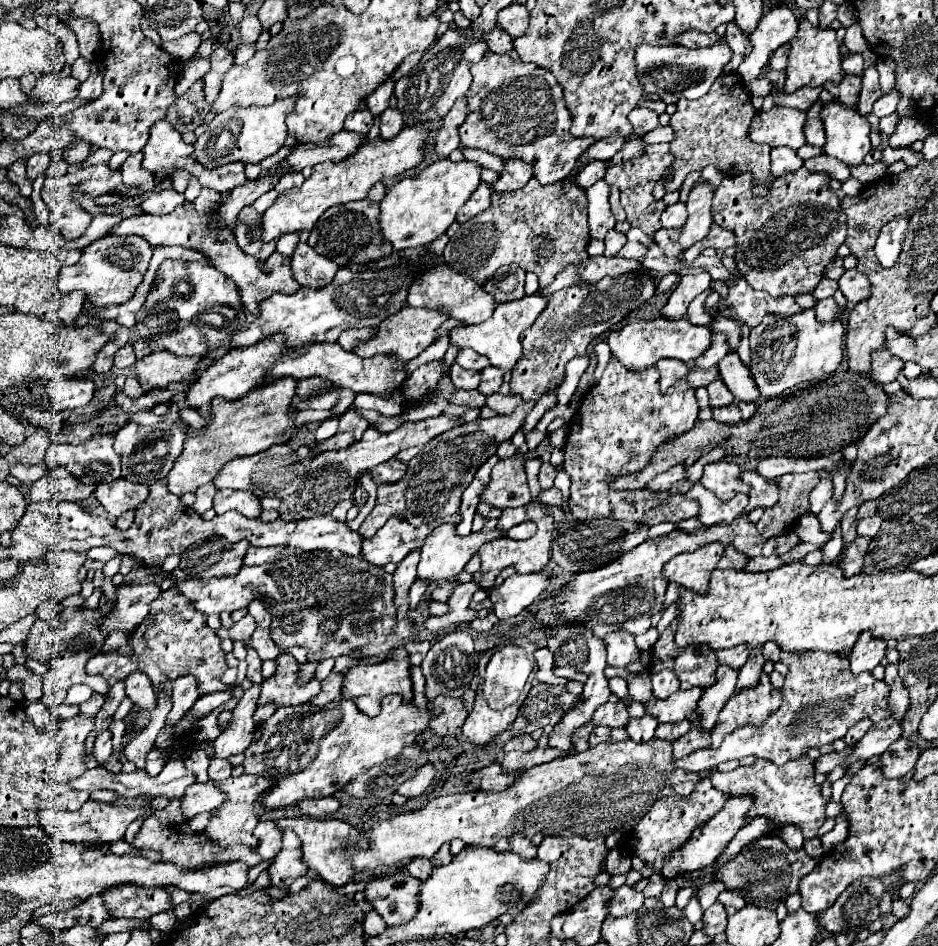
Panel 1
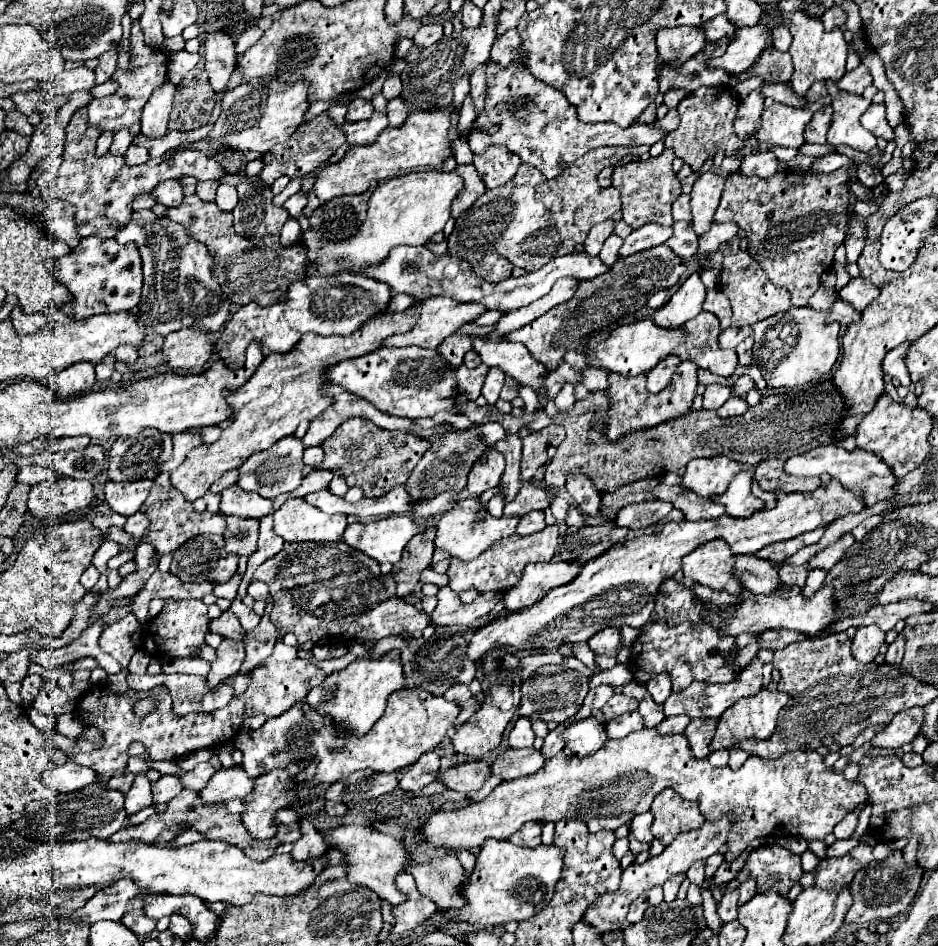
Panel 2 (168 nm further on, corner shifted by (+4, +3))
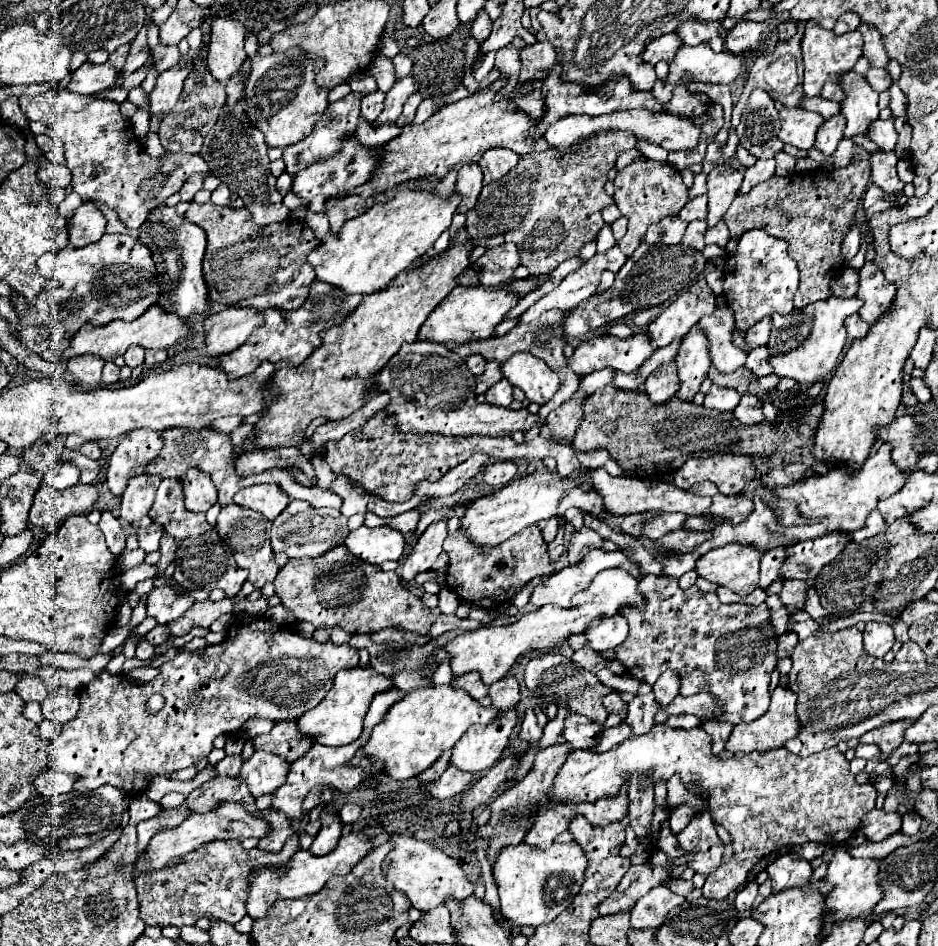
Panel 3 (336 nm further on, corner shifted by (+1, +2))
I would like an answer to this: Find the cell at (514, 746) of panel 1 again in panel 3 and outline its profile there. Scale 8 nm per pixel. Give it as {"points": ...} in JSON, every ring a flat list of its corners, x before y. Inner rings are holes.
{"points":[[529,707,529,709,525,711,519,737,521,737,523,741,527,741,527,743,537,743,537,741,541,739,541,735,543,735,543,729,537,725,537,717,535,717,533,709]]}

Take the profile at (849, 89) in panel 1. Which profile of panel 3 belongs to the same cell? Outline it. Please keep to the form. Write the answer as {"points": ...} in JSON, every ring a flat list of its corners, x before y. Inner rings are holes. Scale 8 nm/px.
{"points":[[871,67,869,71,867,71,867,81,869,81,869,85,875,89,875,91,887,91,889,87,891,87,891,83,893,83,893,79,891,79,891,75,887,73,887,69,877,69,877,67]]}

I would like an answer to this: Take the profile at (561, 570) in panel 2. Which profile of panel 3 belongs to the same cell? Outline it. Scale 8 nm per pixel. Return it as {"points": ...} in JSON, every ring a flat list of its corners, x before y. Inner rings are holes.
{"points":[[593,549,593,551,589,551,589,553,587,553,587,557,585,557,579,565,569,565,567,569,563,569,563,571,559,571,559,573,551,575,551,577,549,577,549,581,547,581,545,585,539,585,539,587,533,591,533,595,531,595,531,605,543,607,543,605,551,603,551,605,559,605,559,607,569,609,569,607,573,607,573,605,571,605,573,595,575,595,575,593,579,593,579,591,585,591,585,589,591,585,591,581,595,579,595,575,597,575,599,571,615,569,615,567,625,569,625,571,627,571,629,575,633,575,635,579,641,579,641,577,643,577,643,573,641,573,639,565,637,565,635,561,631,561,625,553,621,553,621,551,607,553,607,551,603,551,603,549]]}

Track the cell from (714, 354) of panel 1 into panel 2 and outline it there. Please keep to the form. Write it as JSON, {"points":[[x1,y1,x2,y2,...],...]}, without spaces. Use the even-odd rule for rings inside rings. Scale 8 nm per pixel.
{"points":[[726,328,720,332,718,336,718,344,720,348,736,348,746,336,752,334,752,328]]}

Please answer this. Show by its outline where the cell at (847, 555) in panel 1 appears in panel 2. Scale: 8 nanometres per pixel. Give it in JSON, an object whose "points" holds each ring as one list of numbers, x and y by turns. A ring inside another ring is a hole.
{"points":[[844,534,836,544,824,548,822,552,818,552,810,562,808,566,810,568,824,568,824,570,830,570,834,564,838,564,842,560,842,556,848,552,848,548,854,544,854,536,852,534]]}

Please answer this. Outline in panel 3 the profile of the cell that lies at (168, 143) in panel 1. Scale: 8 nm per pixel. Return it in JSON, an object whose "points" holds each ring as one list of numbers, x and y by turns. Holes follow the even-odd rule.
{"points":[[183,39,177,47,181,51,181,61,157,75,155,87,153,87,151,95,149,95,151,115,155,115,155,113,167,115,167,111,171,111,171,107,175,107,175,103,177,103,179,95,181,95,181,89,183,89,183,81,193,71,191,57,187,55,189,51,187,40]]}

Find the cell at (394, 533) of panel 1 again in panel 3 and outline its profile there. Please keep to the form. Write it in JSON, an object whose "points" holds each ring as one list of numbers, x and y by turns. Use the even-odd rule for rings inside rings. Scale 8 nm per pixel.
{"points":[[359,527,357,531,351,531,345,539,345,547,351,555,355,555,361,561,367,561,371,565,381,565,383,561,399,561,405,539,399,531,391,527]]}

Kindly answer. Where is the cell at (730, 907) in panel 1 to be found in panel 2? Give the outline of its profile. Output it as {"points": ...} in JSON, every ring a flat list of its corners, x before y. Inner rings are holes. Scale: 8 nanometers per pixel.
{"points":[[752,880,742,882,742,884,738,886,738,894,740,894,738,904,740,904,740,906,742,906,742,904,746,904,746,902,756,894,756,882,752,882]]}

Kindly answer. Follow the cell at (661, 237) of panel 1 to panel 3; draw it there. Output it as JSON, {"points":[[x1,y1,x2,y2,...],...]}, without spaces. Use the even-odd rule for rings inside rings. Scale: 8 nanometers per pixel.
{"points":[[691,221,685,235,683,235,683,245,687,247,695,247,695,249,703,249,705,247,705,241,703,241,703,233,707,229,707,223,705,221]]}

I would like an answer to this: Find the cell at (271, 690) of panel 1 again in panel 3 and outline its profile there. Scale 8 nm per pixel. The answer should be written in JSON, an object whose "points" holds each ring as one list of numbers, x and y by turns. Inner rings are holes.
{"points":[[245,613,233,615,233,621,231,621,231,625,229,625,229,629,227,629,227,637,223,639,223,643,219,643,219,645,209,645,209,643,207,643,207,645,205,645,205,651,203,651,201,655,199,655,199,653,191,653,191,651,187,651,187,649,179,649,177,657,171,659,171,661,167,661,167,663,163,663,163,665,159,667,159,675,153,677,149,683,143,683,143,685,137,685,137,683,135,683,135,685,131,685,127,677,111,675,107,669,99,671,99,673,81,689,81,693,79,693,79,697,81,697,81,713,79,713,79,717,63,727,63,735,61,735,57,741,49,743,49,765,55,767,57,771,75,775,75,777,77,777,77,781,75,781,75,789,77,789,77,791,93,791,93,789,97,789,97,787,101,787,101,785,113,785,113,787,117,787,117,789,121,789,121,791,127,791,129,795,139,795,139,793,143,793,143,791,147,789,147,785,151,783,153,777,157,777,157,775,165,775,165,777,167,777,167,775,175,773,175,771,179,771,179,769,185,769,185,767,197,763,199,759,205,759,205,757,209,755,209,751,213,749,213,739,215,739,217,735,225,735,225,733,231,733,231,735,233,735,233,733,237,733,237,731,239,731,249,719,253,719,253,717,263,717,263,719,271,719,271,721,299,719,301,713,313,709,313,707,327,695,327,691,333,687,335,675,337,675,341,669,357,667,357,665,359,665,359,649,351,647,349,643,343,643,343,645,335,645,335,643,331,643,331,641,319,643,319,641,315,641,313,637,301,637,297,631,279,629,279,627,277,627,273,621,269,621,267,617,251,619,251,621,249,621,249,617,251,617,251,615,245,615],[153,693,159,693,159,695,165,697,165,705,163,705,163,709,157,711,157,713,149,713,149,711,147,711,147,699,149,699]]}

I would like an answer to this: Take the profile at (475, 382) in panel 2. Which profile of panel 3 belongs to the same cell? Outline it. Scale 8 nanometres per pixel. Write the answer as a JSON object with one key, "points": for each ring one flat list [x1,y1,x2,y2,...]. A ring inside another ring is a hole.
{"points":[[489,361,487,367,485,367,485,373,481,377,477,377,477,393,485,393,491,385,495,385,497,381,503,379,503,373,501,373,501,363,497,361]]}

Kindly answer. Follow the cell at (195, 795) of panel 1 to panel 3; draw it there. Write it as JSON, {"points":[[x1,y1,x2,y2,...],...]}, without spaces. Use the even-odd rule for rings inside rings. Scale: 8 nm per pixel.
{"points":[[257,751,251,759,243,763,239,777,243,777,243,781,249,785,253,797,261,797,277,791,287,781,289,771,291,763,281,755]]}

